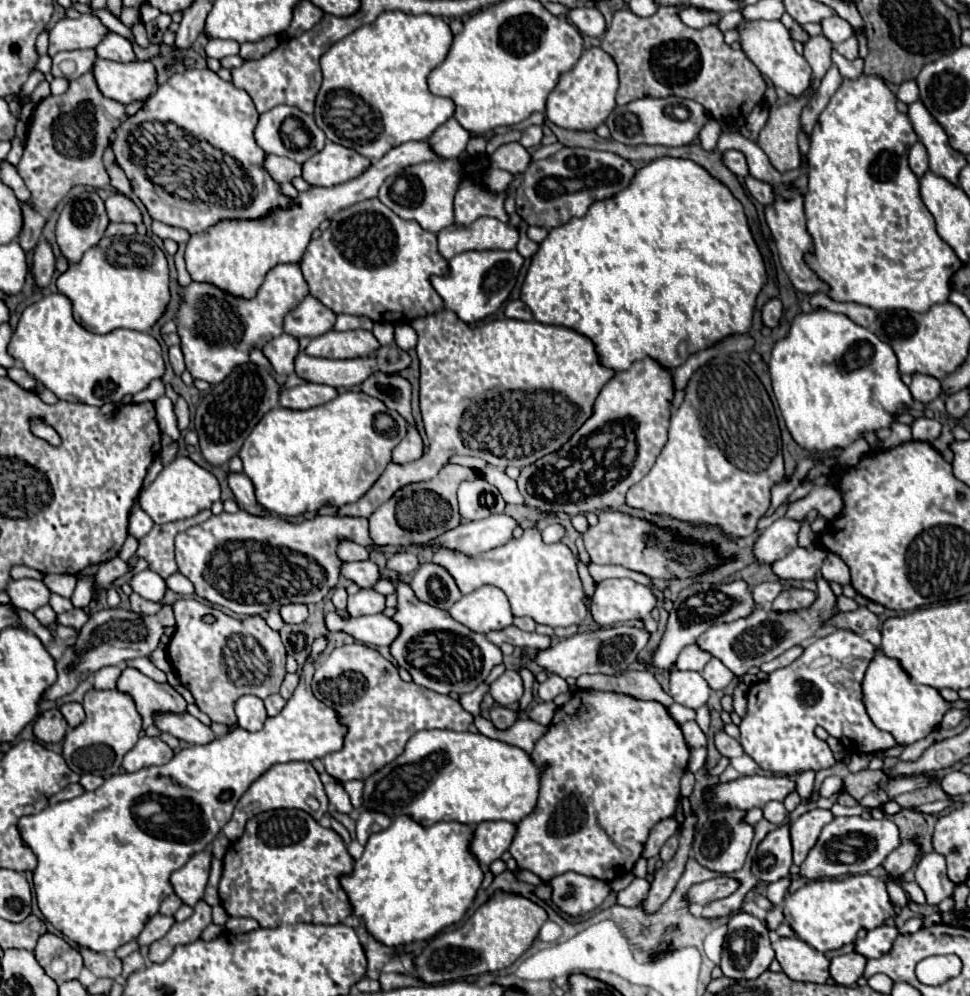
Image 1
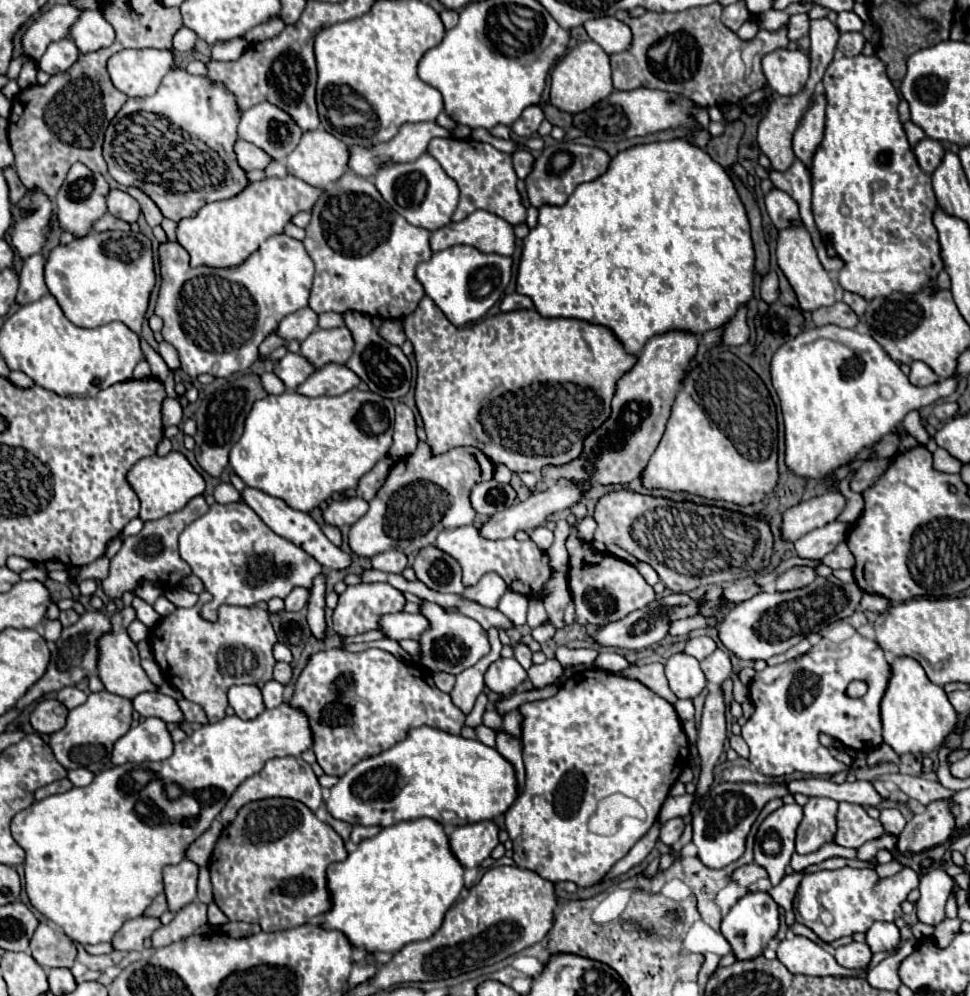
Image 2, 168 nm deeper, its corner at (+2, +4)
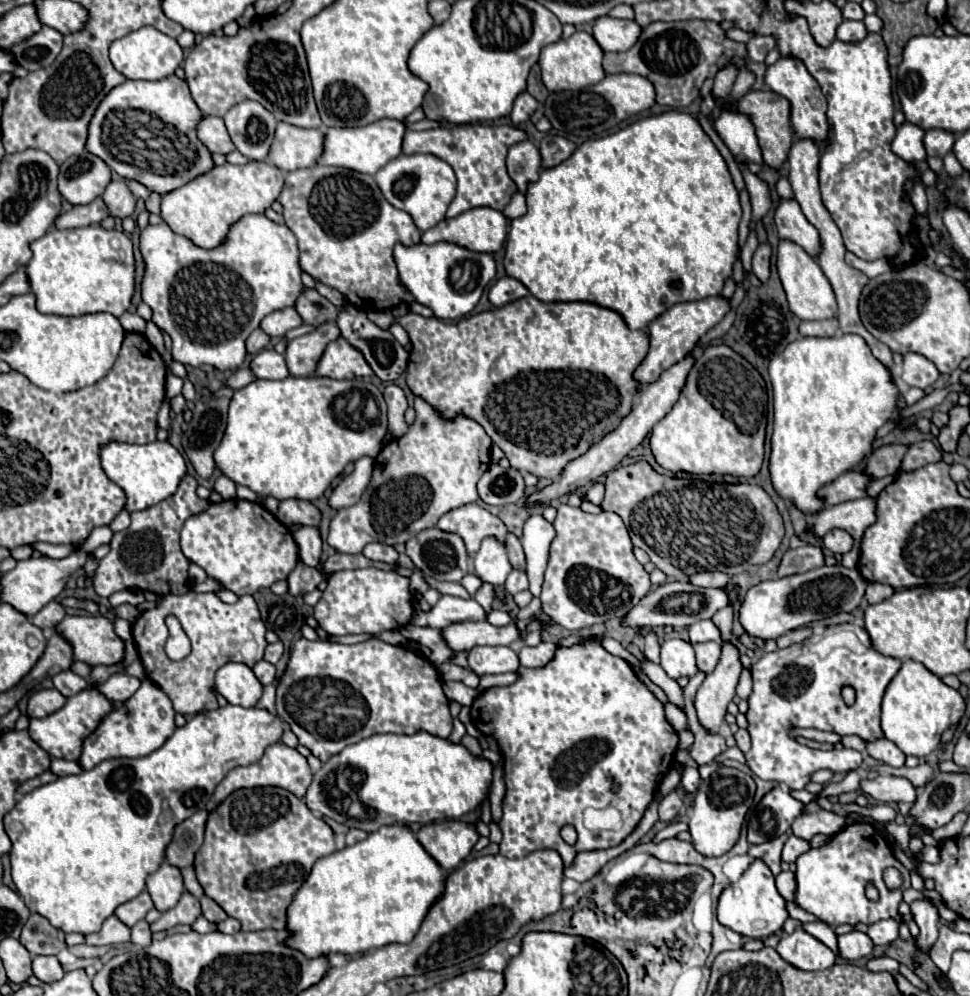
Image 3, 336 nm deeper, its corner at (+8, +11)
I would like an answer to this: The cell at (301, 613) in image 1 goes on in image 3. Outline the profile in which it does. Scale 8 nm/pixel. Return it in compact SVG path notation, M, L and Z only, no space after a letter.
M298 561L298 565L294 567L294 571L288 577L288 587L292 595L304 595L310 593L318 587L318 583L327 580L328 576L322 575L316 567L310 569L308 565L302 565L302 561Z

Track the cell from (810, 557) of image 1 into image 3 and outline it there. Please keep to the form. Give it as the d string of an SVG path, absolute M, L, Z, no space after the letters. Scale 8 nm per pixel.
M862 497L862 499L846 501L842 505L826 507L814 519L812 533L824 537L834 527L846 529L854 537L854 547L842 556L842 565L847 568L855 568L860 556L862 533L876 521L874 509L876 509L876 499L874 497Z

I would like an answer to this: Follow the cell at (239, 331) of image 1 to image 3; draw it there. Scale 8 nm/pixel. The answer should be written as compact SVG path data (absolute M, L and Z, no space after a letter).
M266 215L240 217L226 235L226 241L214 249L202 249L188 237L174 233L166 223L148 225L140 233L140 253L144 257L142 301L152 309L152 321L172 337L172 359L190 367L204 363L220 371L234 371L246 359L246 339L260 321L282 307L294 305L304 285L298 263L298 243L286 225L272 223Z

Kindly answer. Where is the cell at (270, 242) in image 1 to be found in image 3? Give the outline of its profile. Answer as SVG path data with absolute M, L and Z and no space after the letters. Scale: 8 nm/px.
M250 161L246 165L214 165L210 173L194 177L194 181L162 195L160 217L178 235L192 239L198 247L212 249L218 247L228 227L248 213L264 213L278 199L284 185L284 173L266 161Z

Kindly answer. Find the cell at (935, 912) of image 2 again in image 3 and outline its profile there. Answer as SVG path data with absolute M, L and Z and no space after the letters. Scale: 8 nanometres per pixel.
M914 901L910 903L910 909L912 909L912 917L914 921L918 923L920 927L920 933L918 937L914 939L914 945L916 945L916 951L920 953L928 953L930 947L934 945L934 941L938 939L938 911L936 907L930 903L930 901Z

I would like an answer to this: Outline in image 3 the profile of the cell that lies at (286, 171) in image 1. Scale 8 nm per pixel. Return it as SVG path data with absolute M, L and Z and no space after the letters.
M202 115L202 121L198 121L198 129L196 129L198 139L216 153L230 153L234 151L234 145L228 137L228 131L224 127L224 121L220 117L210 117L210 115Z

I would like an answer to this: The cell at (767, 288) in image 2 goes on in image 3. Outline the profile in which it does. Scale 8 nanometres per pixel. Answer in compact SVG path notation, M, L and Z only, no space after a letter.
M760 243L752 255L752 273L764 283L770 277L770 245Z

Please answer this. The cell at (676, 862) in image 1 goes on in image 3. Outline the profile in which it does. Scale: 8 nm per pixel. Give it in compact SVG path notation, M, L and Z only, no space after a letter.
M722 641L720 663L712 673L706 675L694 701L698 719L708 731L716 733L720 723L724 721L726 707L736 695L734 687L738 685L742 669L744 667L740 663L740 653L736 645L732 641Z

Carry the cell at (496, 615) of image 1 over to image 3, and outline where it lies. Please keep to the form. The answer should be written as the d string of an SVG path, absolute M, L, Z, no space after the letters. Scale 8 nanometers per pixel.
M486 537L474 557L474 569L482 581L502 585L506 575L512 571L506 555L506 545L500 543L496 537Z

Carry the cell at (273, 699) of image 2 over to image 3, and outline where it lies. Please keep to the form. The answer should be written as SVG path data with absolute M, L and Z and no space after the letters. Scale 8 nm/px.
M258 661L254 667L252 667L252 671L256 673L256 677L260 679L260 683L262 685L270 685L272 681L274 681L274 677L276 677L276 669L274 669L274 665L270 665L268 661Z

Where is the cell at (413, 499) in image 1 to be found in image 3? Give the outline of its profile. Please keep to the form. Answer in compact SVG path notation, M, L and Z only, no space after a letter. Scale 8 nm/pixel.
M414 397L416 421L410 429L382 447L374 461L370 485L362 499L346 509L338 509L330 523L328 545L340 553L360 553L364 545L378 541L384 545L404 545L410 537L466 503L478 501L476 483L490 467L492 441L470 417L444 419L438 409Z

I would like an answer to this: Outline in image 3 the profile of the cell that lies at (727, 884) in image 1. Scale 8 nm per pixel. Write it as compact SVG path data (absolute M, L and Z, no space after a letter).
M782 833L782 837L774 837L774 841L766 841L762 845L750 845L750 857L762 859L774 875L780 873L780 851L788 839L788 833Z

